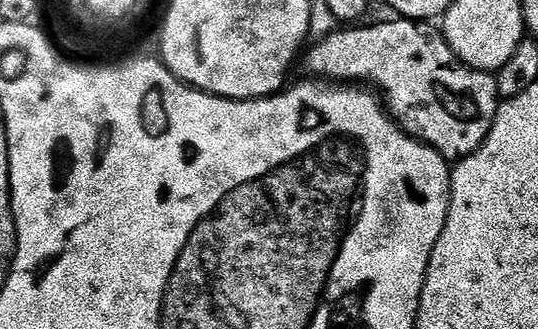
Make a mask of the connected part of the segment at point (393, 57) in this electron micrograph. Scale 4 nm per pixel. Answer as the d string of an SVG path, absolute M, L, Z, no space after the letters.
M395 17L392 23L363 26L336 29L329 37L318 40L315 48L306 52L307 67L315 74L312 76L323 81L358 81L370 85L385 96L387 113L401 131L412 135L420 143L426 143L448 161L464 159L481 149L485 137L489 137L493 129L493 121L501 106L495 75L489 71L475 71L462 63L448 45L442 30L430 22Z

